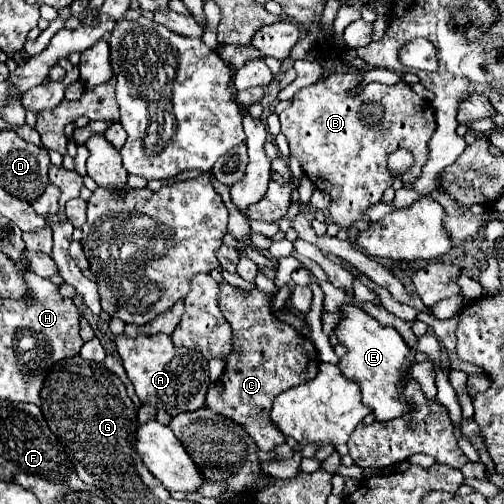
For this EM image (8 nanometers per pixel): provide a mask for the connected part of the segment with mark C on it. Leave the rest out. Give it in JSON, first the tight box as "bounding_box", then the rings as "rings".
{"bounding_box":[207,281,319,451],"rings":[[[227,281],[219,283],[219,307],[223,311],[223,317],[233,327],[233,351],[225,357],[223,373],[207,391],[207,407],[213,409],[215,413],[221,413],[227,419],[235,419],[235,423],[239,423],[263,451],[271,451],[273,447],[285,443],[283,433],[277,431],[277,427],[271,423],[271,417],[269,417],[273,399],[279,393],[283,393],[287,387],[291,389],[295,385],[311,381],[315,377],[315,373],[319,371],[319,355],[317,355],[313,341],[303,337],[293,327],[279,323],[267,309],[269,301],[271,301],[271,297],[259,289],[253,289],[247,293],[247,291],[241,291],[233,285],[229,285]]]}

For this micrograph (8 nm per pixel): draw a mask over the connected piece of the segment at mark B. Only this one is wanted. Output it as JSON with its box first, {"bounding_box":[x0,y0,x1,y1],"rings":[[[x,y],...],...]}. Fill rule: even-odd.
{"bounding_box":[279,71,437,227],"rings":[[[361,71],[329,73],[311,87],[299,89],[291,107],[279,113],[281,133],[291,145],[291,157],[299,159],[305,175],[319,191],[333,197],[329,213],[333,223],[341,227],[359,221],[361,213],[379,203],[385,189],[392,186],[387,157],[395,149],[411,151],[417,161],[417,169],[405,171],[402,180],[413,183],[419,177],[427,159],[427,141],[437,129],[433,107],[405,83],[369,83],[361,95],[349,97],[349,87],[357,87],[361,79]]]}

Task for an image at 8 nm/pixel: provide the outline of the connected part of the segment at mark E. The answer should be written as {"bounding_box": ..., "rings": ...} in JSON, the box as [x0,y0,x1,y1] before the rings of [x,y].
{"bounding_box":[335,305,409,421],"rings":[[[341,305],[339,313],[343,317],[335,327],[335,335],[337,335],[337,341],[343,343],[347,349],[347,353],[339,357],[339,369],[347,379],[353,379],[355,383],[359,383],[363,403],[371,409],[371,413],[375,415],[375,421],[391,421],[403,415],[407,407],[403,407],[401,403],[399,383],[407,363],[407,353],[409,353],[407,343],[393,327],[381,325],[379,321],[375,321],[355,305]]]}

